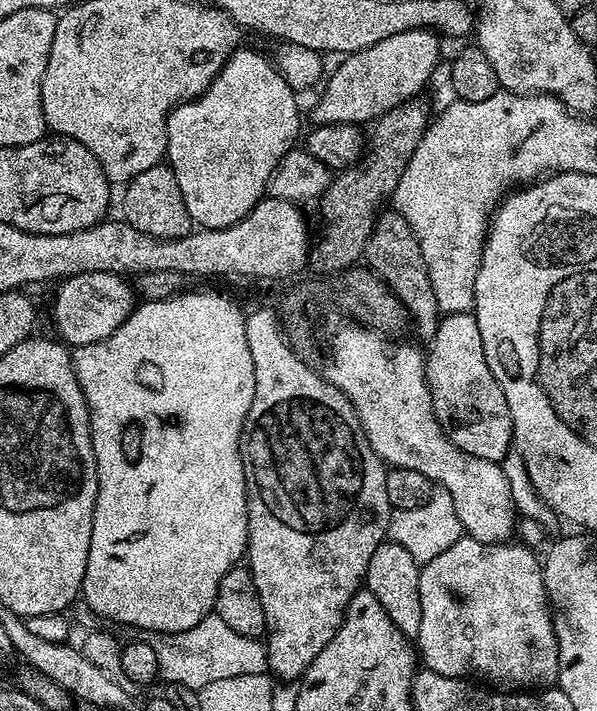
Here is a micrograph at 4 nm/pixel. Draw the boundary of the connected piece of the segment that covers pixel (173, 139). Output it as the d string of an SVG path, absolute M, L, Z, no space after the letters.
M241 46L197 100L179 104L169 114L166 163L174 170L174 178L178 178L178 190L182 190L182 202L186 202L193 225L229 228L251 214L257 202L265 199L278 162L299 141L296 139L300 136L300 108L296 96L273 61L271 64L262 53Z

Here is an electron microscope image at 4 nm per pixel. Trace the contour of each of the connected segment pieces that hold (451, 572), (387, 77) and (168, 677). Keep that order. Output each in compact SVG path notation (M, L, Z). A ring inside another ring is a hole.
M463 536L458 542L454 542L454 546L450 546L450 550L442 550L442 554L438 554L438 558L434 558L429 564L421 567L420 597L422 598L422 626L418 630L415 639L418 641L419 659L427 671L437 672L443 676L475 678L480 682L488 679L489 682L487 681L487 683L489 685L500 690L543 690L553 687L559 681L556 631L552 625L548 596L545 594L543 567L539 557L535 557L528 549L516 545L516 542L490 544L478 542L469 536Z
M419 28L410 30L406 34L394 34L391 38L386 38L386 42L378 42L366 50L349 52L343 57L344 60L332 72L332 77L323 85L324 93L320 96L320 101L316 104L312 116L316 119L317 125L321 124L354 124L364 126L364 123L375 121L377 118L397 108L399 104L406 103L407 100L419 97L420 91L428 84L428 79L436 72L436 67L440 64L440 40L441 37L435 31Z
M215 614L202 618L202 622L198 622L198 626L190 626L190 630L157 632L151 637L150 643L154 654L158 654L160 676L169 684L181 683L183 686L199 690L210 686L210 682L220 681L221 678L238 678L238 674L265 674L268 672L267 647L257 637L236 633Z

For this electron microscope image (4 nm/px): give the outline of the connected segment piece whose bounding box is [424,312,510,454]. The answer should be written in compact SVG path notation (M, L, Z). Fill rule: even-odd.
M472 312L447 314L441 319L438 330L430 337L429 348L426 348L424 369L428 380L428 389L432 395L434 414L442 426L442 430L450 438L454 446L458 446L466 454L476 453L476 412L480 412L480 420L488 420L488 416L496 416L500 408L504 408L504 416L510 416L510 406L506 406L506 394L502 394L502 386L498 378L490 370L486 362L486 350L482 346L482 334L478 330L478 322Z

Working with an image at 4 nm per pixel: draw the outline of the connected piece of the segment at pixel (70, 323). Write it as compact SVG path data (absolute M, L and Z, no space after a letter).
M80 272L59 281L55 288L56 297L52 300L55 335L68 346L93 344L110 338L138 303L133 285L118 272Z

